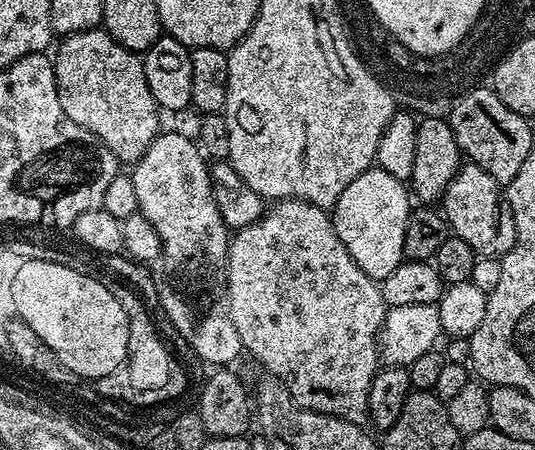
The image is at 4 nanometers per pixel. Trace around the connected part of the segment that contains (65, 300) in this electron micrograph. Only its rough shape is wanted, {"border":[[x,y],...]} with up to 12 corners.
{"border":[[24,265],[16,305],[79,373],[114,371],[128,316],[107,284]]}

